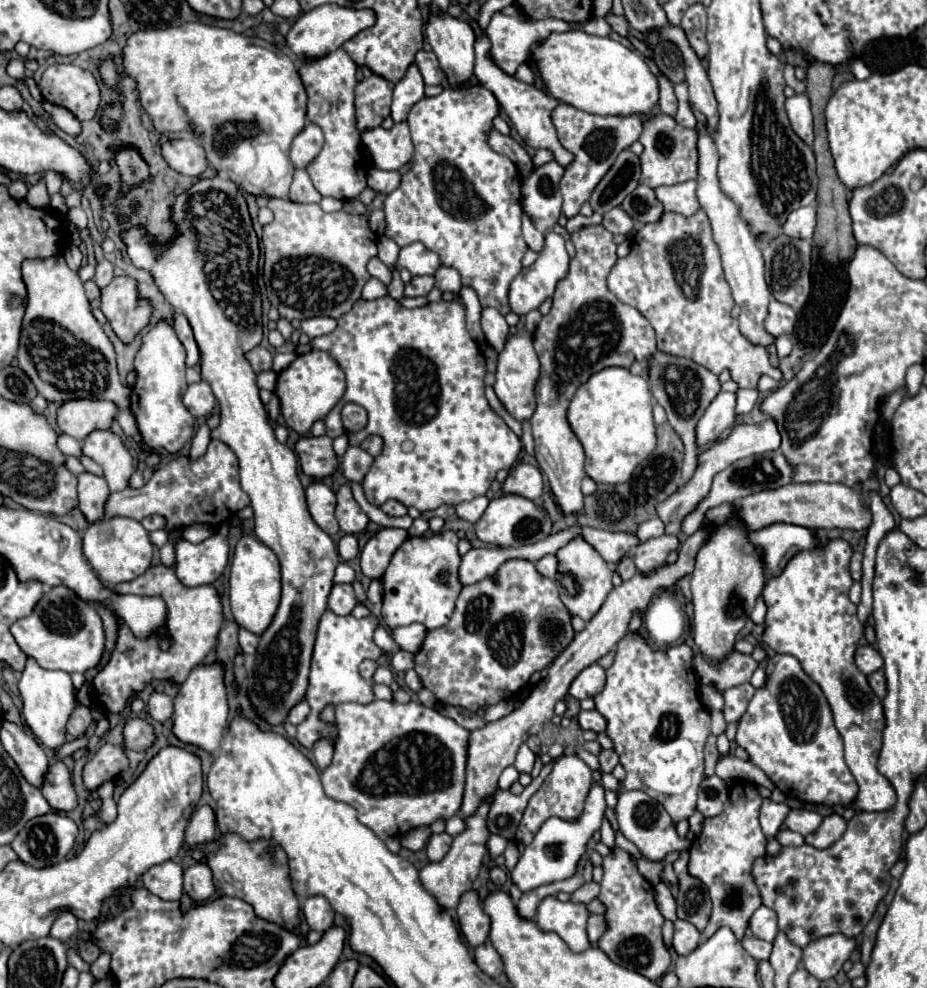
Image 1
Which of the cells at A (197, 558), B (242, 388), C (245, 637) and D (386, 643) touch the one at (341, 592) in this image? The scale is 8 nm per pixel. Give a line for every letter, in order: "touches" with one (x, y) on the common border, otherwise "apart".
A: apart
B: touches (328, 595)
C: apart
D: apart

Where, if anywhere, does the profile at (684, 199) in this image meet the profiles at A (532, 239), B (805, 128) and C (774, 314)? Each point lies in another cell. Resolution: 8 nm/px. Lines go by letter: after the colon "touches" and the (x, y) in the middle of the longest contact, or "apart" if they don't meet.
A: apart
B: apart
C: apart

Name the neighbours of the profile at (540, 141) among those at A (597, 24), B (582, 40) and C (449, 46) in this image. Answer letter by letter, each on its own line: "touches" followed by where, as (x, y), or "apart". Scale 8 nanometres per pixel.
A: touches (494, 58)
B: touches (554, 97)
C: touches (473, 45)

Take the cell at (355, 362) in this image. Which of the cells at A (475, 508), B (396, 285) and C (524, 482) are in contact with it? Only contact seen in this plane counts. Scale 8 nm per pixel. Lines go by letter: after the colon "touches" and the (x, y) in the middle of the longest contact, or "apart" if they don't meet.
A: touches (469, 499)
B: touches (394, 297)
C: touches (514, 464)

